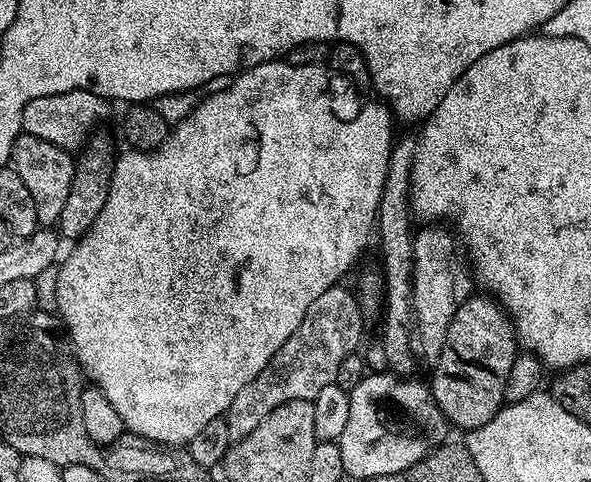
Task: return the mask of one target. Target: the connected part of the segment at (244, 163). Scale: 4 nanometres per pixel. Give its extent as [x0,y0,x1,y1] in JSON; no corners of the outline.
[58,61,393,445]

